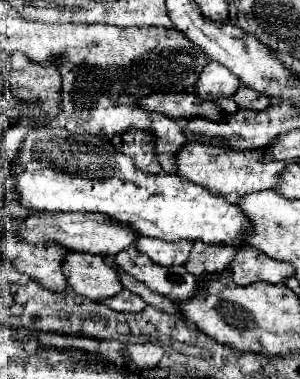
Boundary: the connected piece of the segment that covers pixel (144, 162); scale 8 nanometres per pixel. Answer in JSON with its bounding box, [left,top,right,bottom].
[122,128,162,172]

